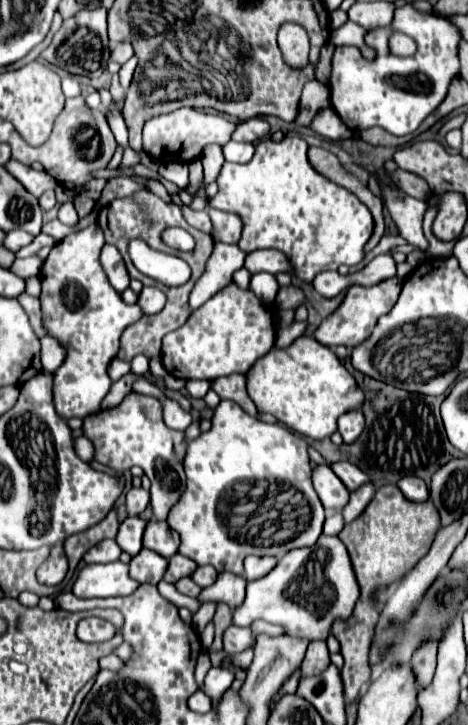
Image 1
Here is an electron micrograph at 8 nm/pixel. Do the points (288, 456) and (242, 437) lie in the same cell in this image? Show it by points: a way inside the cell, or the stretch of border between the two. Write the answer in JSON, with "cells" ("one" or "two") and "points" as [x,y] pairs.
{"cells":"one","points":[[281,458],[255,446]]}

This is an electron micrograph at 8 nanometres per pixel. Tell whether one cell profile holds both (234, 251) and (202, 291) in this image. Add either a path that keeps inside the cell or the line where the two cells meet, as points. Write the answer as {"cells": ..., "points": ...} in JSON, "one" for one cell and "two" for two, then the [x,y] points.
{"cells":"one","points":[[220,271]]}

